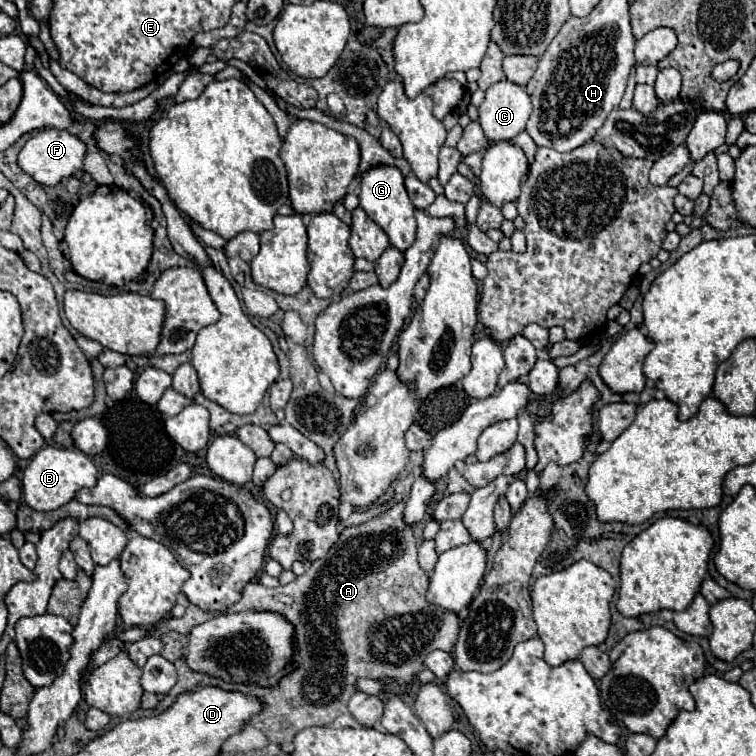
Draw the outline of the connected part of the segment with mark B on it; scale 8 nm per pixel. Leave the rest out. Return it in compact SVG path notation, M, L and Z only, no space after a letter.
M46 446L42 448L24 470L22 478L22 490L24 490L24 502L38 512L50 512L58 510L60 506L68 504L76 498L76 492L82 488L92 488L98 482L98 472L90 456L86 456L80 450L66 450L60 446Z

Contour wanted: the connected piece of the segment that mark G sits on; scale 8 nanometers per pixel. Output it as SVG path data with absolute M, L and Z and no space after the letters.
M376 164L368 168L360 178L360 206L364 212L380 226L390 238L390 244L398 250L406 250L412 246L416 238L416 220L414 220L414 204L408 198L408 192L404 188L404 176L396 166L388 164Z

